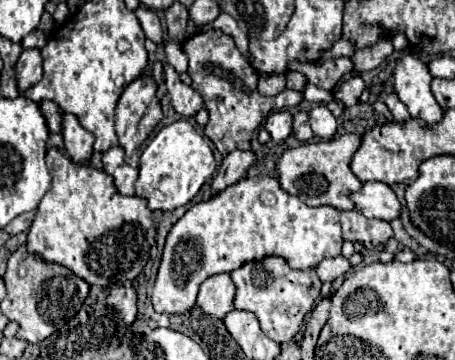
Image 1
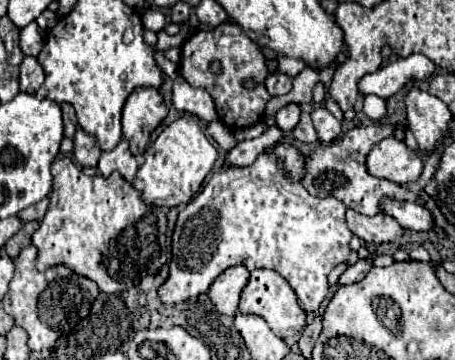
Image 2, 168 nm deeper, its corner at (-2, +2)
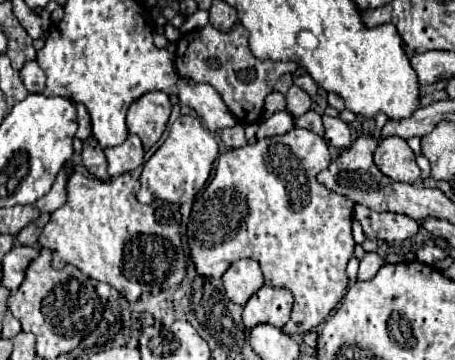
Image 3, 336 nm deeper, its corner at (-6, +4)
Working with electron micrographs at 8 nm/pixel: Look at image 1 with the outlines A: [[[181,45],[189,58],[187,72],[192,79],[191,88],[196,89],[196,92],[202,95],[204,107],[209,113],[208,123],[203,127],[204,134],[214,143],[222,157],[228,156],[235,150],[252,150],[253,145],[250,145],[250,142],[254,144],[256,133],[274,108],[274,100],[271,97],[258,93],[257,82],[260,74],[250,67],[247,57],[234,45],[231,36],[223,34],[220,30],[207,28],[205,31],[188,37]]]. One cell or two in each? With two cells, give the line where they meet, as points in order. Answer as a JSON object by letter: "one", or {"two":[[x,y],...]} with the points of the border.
{"A":"one"}

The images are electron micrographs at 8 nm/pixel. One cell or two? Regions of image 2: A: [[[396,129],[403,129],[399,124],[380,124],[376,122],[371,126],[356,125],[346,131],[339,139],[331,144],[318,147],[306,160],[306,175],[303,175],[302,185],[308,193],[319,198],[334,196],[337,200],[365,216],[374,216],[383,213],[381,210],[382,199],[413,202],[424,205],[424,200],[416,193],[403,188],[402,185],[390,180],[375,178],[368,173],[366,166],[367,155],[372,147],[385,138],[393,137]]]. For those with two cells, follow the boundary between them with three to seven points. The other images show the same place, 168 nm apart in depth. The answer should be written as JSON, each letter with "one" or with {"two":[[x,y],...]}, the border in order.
{"A":"one"}

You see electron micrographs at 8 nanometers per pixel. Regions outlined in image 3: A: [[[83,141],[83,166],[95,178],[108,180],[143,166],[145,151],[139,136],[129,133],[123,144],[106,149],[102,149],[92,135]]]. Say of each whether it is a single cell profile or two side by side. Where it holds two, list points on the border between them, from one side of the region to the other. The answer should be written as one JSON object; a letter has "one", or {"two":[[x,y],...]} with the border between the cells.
{"A":{"two":[[105,149],[106,171],[110,177]]}}

